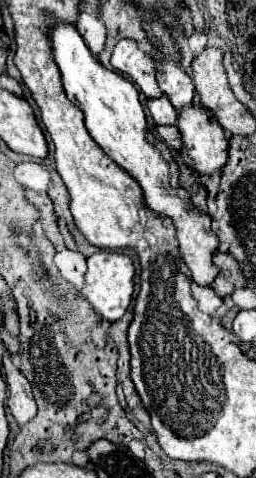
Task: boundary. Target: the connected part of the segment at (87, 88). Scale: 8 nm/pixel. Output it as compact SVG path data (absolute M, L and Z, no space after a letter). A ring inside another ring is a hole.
M58 23L50 31L54 59L62 71L62 83L68 99L84 113L86 129L100 149L124 171L128 171L142 187L144 203L160 217L170 217L176 225L176 237L180 241L180 255L192 271L192 281L202 287L210 287L218 275L212 263L218 251L218 237L212 231L210 215L196 209L190 193L180 185L180 171L168 147L154 147L148 141L146 113L138 97L138 89L122 75L108 71L88 51L84 39L74 25Z

